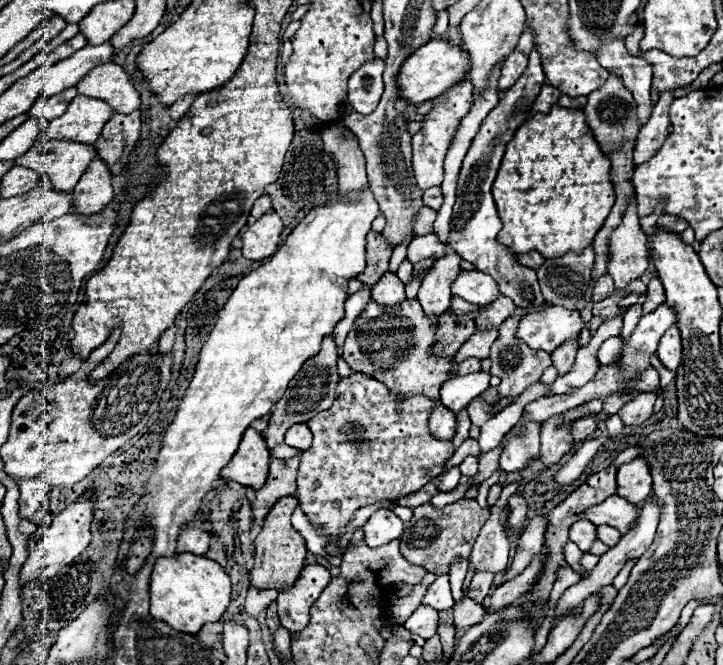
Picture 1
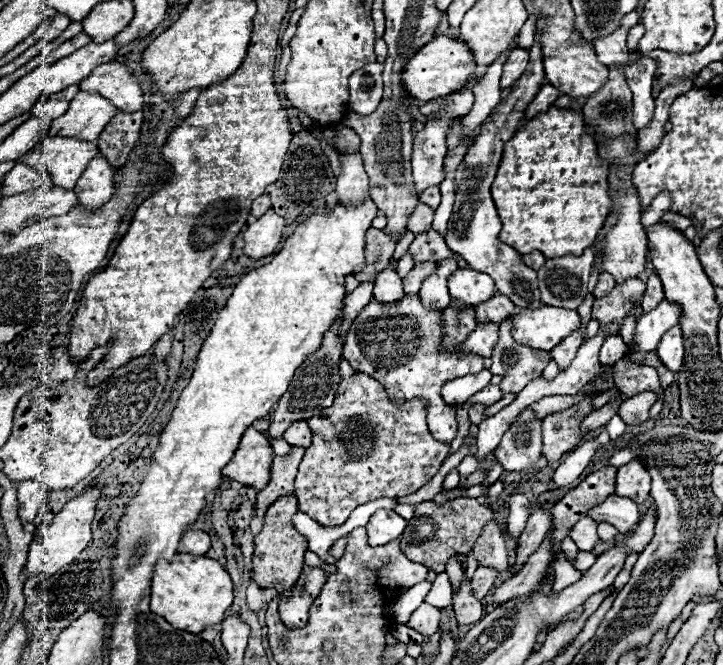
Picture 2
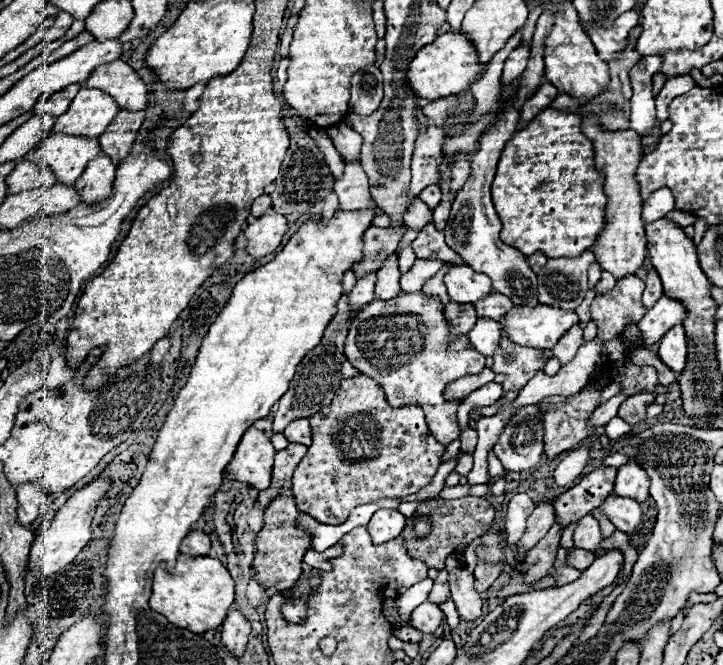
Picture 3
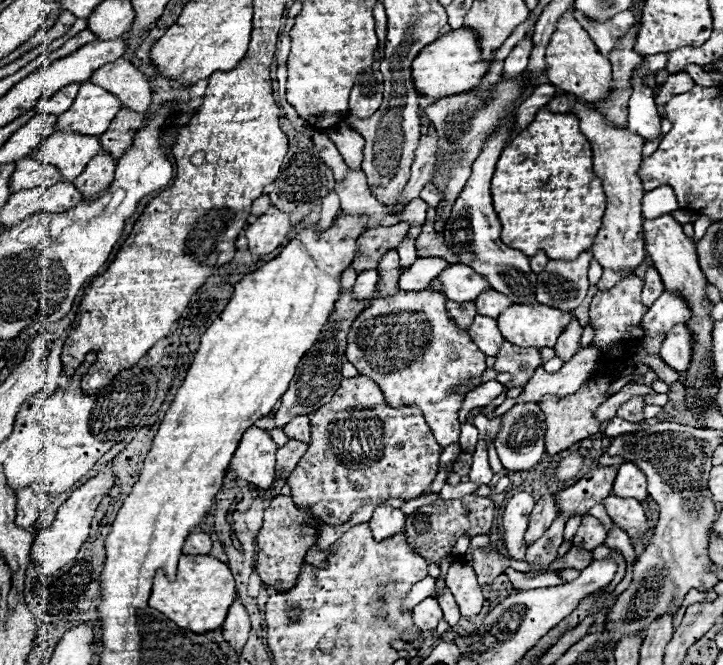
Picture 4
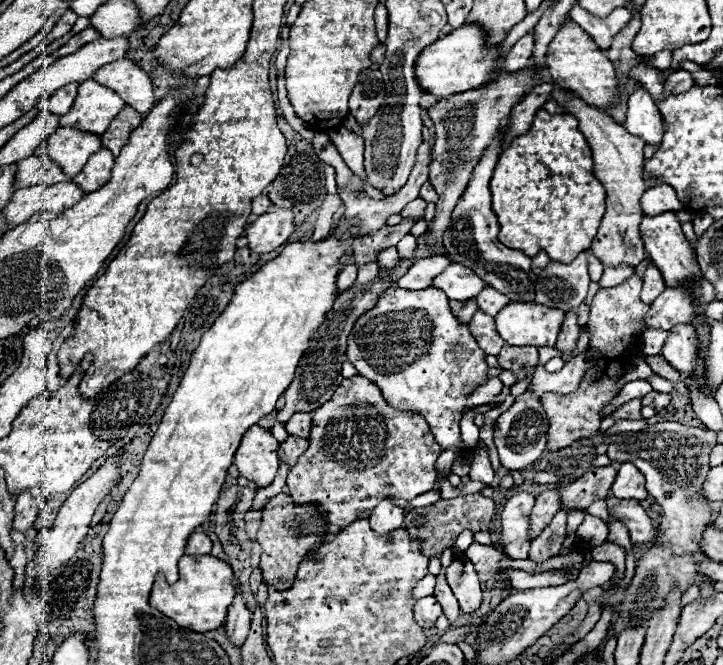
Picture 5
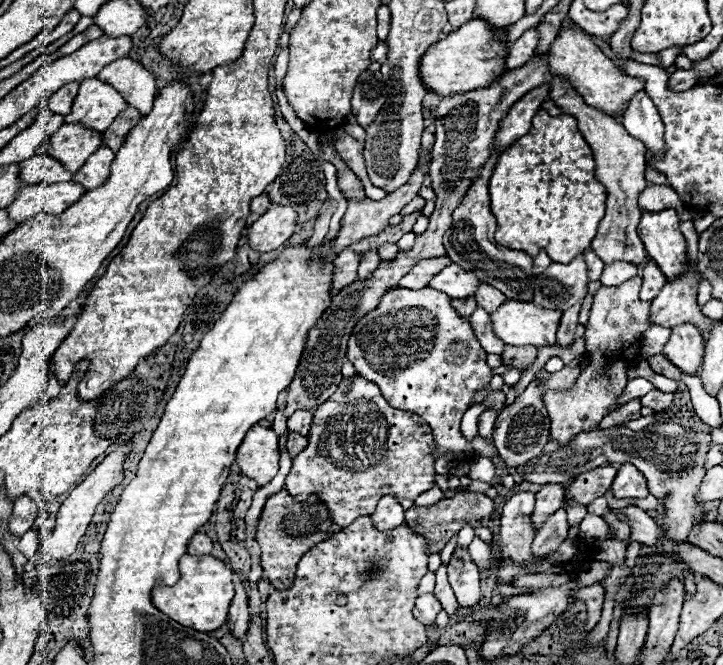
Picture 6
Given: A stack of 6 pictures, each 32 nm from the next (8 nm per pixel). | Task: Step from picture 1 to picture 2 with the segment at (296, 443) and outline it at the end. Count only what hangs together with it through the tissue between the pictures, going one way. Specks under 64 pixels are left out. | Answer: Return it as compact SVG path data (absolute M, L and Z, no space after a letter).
M306 420L292 422L292 424L288 426L288 430L284 432L284 440L286 440L288 444L308 448L310 442L312 442L312 432L310 432L310 428L308 428L308 422L306 422Z

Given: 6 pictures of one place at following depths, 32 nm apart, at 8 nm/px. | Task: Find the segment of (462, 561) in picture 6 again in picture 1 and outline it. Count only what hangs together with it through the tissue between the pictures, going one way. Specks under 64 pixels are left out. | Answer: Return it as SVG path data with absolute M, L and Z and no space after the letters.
M464 590L464 596L454 604L452 616L454 616L454 626L456 626L456 630L462 630L462 628L466 628L466 626L474 626L474 624L478 624L480 620L484 620L486 610L484 610L482 604L474 602L472 598L468 598L468 594L466 594L466 590Z

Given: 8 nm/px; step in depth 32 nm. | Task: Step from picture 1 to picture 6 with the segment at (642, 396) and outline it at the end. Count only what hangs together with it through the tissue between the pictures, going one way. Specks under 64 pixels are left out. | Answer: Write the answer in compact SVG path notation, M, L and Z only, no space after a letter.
M634 398L634 400L626 402L624 408L612 412L610 416L606 416L606 420L602 420L600 426L610 428L614 424L622 424L622 422L628 422L628 420L636 420L636 418L640 418L640 408L642 408L640 406L640 398Z

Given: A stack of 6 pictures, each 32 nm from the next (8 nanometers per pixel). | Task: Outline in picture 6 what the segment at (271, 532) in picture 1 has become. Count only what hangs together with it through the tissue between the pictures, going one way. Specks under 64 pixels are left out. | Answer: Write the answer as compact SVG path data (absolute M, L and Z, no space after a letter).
M286 490L272 494L264 504L258 532L256 532L256 542L260 544L260 550L262 550L264 576L278 590L290 588L294 584L296 564L304 556L304 552L308 552L318 542L324 542L334 534L336 534L336 526L330 518L330 512L328 508L324 508L324 504L320 504L320 500L316 500L316 496L310 496L308 500L298 502Z

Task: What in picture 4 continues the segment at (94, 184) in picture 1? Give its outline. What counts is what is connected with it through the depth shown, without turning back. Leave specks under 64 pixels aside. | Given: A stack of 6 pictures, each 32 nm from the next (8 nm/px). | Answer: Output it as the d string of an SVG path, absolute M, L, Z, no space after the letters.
M108 152L96 154L84 168L84 172L74 180L76 188L84 198L92 198L108 188L114 178L114 158Z

